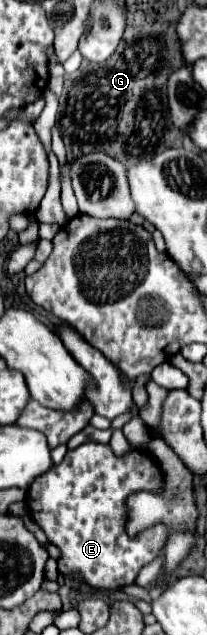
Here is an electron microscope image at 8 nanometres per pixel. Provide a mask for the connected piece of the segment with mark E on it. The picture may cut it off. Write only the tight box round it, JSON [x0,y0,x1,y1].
[27,441,165,589]

